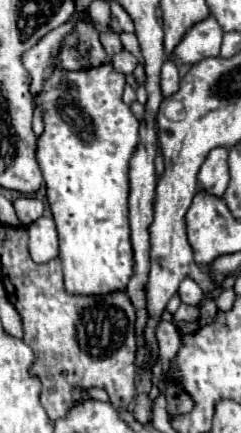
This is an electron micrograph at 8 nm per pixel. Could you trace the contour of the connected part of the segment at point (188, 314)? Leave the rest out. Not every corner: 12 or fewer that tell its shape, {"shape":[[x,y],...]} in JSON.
{"shape":[[181,303],[173,313],[175,323],[195,323],[199,309]]}

